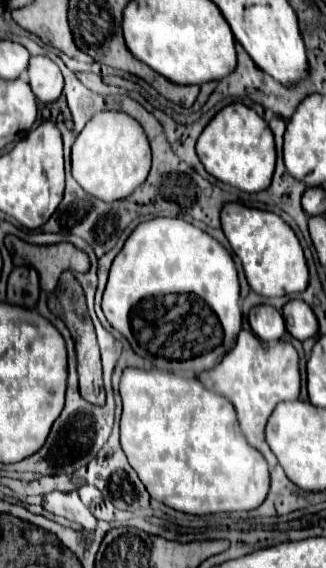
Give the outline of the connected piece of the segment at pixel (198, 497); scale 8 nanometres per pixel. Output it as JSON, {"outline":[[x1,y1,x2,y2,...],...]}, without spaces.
{"outline":[[126,368,120,378,120,398,124,404,120,444,130,466,154,500,196,516,254,510,264,502,270,484,268,464,246,444,236,420,236,410,224,396,208,392,196,378,182,378,164,370]]}

